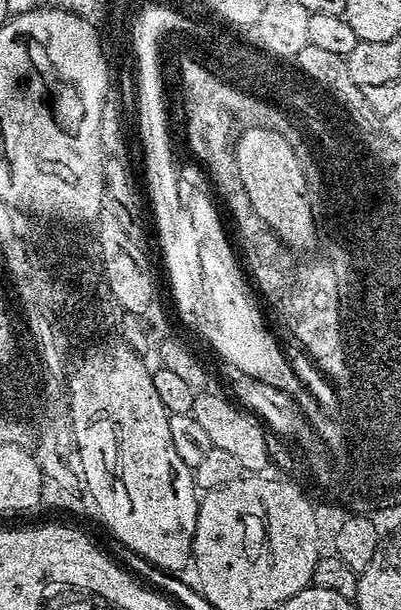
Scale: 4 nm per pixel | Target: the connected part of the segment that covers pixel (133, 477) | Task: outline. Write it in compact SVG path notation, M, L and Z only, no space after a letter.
M91 343L86 349L84 362L78 364L68 376L70 384L70 400L68 399L68 409L70 412L71 430L74 432L74 446L78 451L80 462L82 463L82 479L84 488L91 498L95 500L98 507L99 521L106 523L106 528L115 537L117 543L126 548L130 548L136 554L140 554L148 562L152 562L157 568L162 568L171 574L181 573L182 567L189 565L192 560L192 549L194 546L194 531L196 530L196 514L198 513L199 493L196 491L193 471L176 454L176 445L172 442L172 433L168 430L170 413L167 412L164 402L160 402L156 395L156 386L151 369L146 369L146 364L142 361L143 357L129 347L124 345L122 348L105 348L104 345Z

